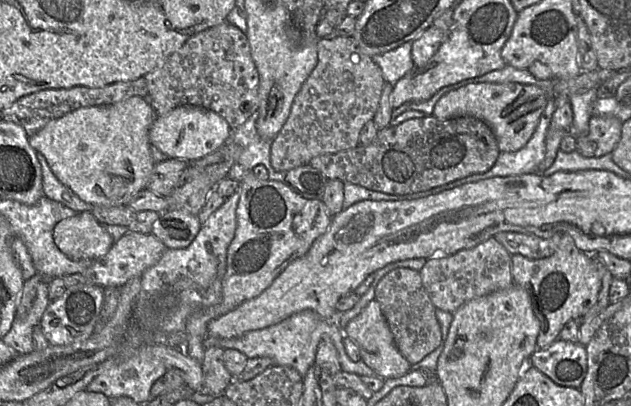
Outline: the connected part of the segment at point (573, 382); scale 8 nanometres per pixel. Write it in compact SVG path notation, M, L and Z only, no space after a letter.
M558 338L549 347L534 351L530 363L556 384L579 388L587 372L586 346Z

